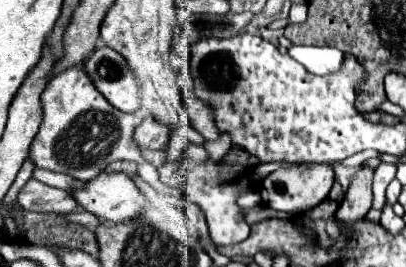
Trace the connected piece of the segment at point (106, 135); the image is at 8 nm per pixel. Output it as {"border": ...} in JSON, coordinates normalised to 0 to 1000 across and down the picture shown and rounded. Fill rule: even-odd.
{"border":[[[165,255],[145,285],[111,322],[101,352],[106,390],[106,449],[96,494],[71,554],[71,599],[86,629],[170,652],[190,674],[229,674],[239,667],[273,607],[288,599],[328,599],[342,614],[342,652],[357,682],[367,682],[382,712],[401,712],[406,697],[392,682],[387,637],[347,592],[342,554],[328,532],[328,487],[347,464],[347,434],[337,419],[308,427],[288,404],[273,404],[264,375],[239,345],[239,330],[214,300],[204,255]]]}

